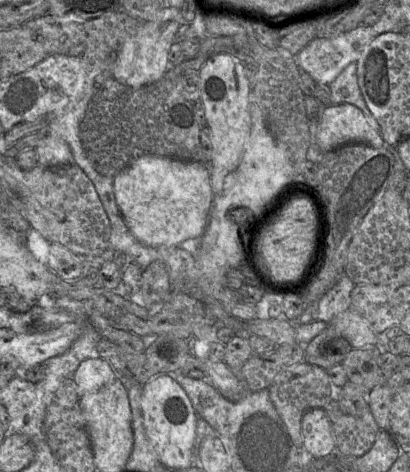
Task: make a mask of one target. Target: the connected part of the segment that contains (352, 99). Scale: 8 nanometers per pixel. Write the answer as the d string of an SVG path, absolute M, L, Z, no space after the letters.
M348 64L336 79L330 83L330 104L350 103L358 107L366 116L370 126L379 130L380 126L376 118L370 112L362 96L357 76L357 64Z

